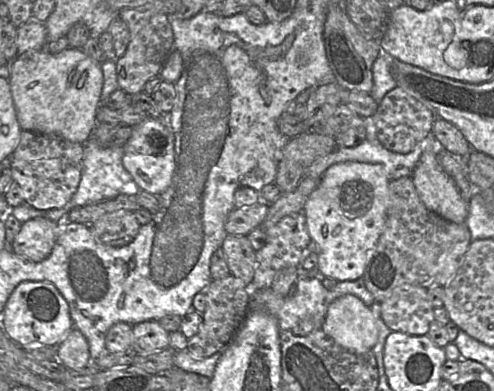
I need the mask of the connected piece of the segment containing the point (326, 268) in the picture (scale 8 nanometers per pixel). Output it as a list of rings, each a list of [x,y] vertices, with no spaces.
[[[348,161],[335,163],[324,172],[303,210],[311,241],[317,246],[321,277],[338,282],[363,278],[385,226],[389,183],[381,164]]]

